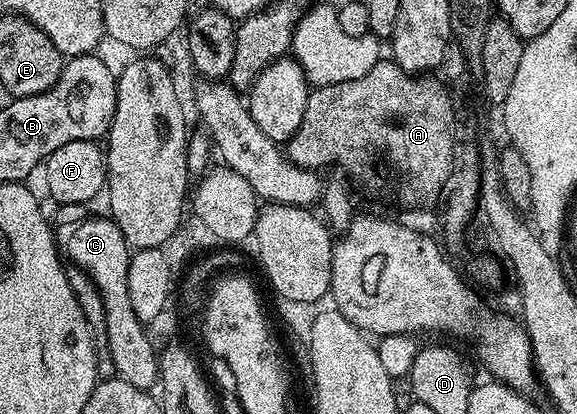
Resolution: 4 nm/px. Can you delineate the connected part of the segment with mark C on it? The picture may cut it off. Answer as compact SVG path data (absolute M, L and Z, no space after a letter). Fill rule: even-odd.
M106 215L93 216L72 224L58 225L57 243L60 253L68 261L71 259L70 263L80 268L101 294L101 302L105 306L105 334L115 376L138 388L154 389L159 379L157 348L151 345L151 340L143 329L146 328L144 321L133 314L133 306L129 302L129 262L132 249L114 220Z

